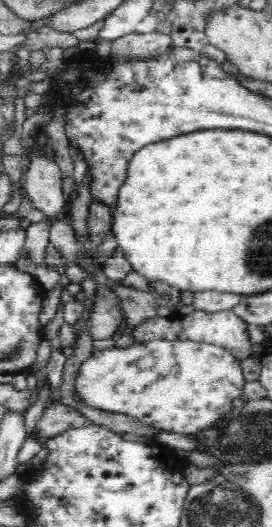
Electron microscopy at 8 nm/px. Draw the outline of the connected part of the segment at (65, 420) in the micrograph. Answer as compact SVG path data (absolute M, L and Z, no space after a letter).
M57 402L46 407L42 417L38 419L38 423L34 424L32 433L38 437L49 438L64 430L82 427L88 423L80 413Z

